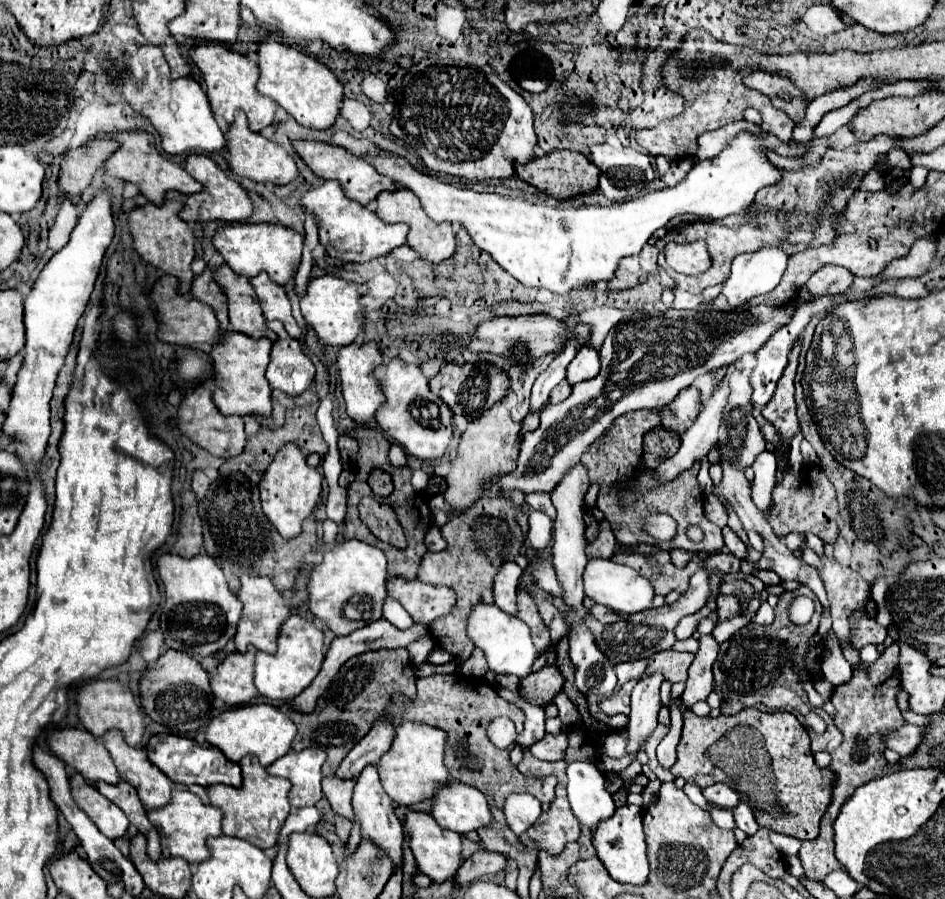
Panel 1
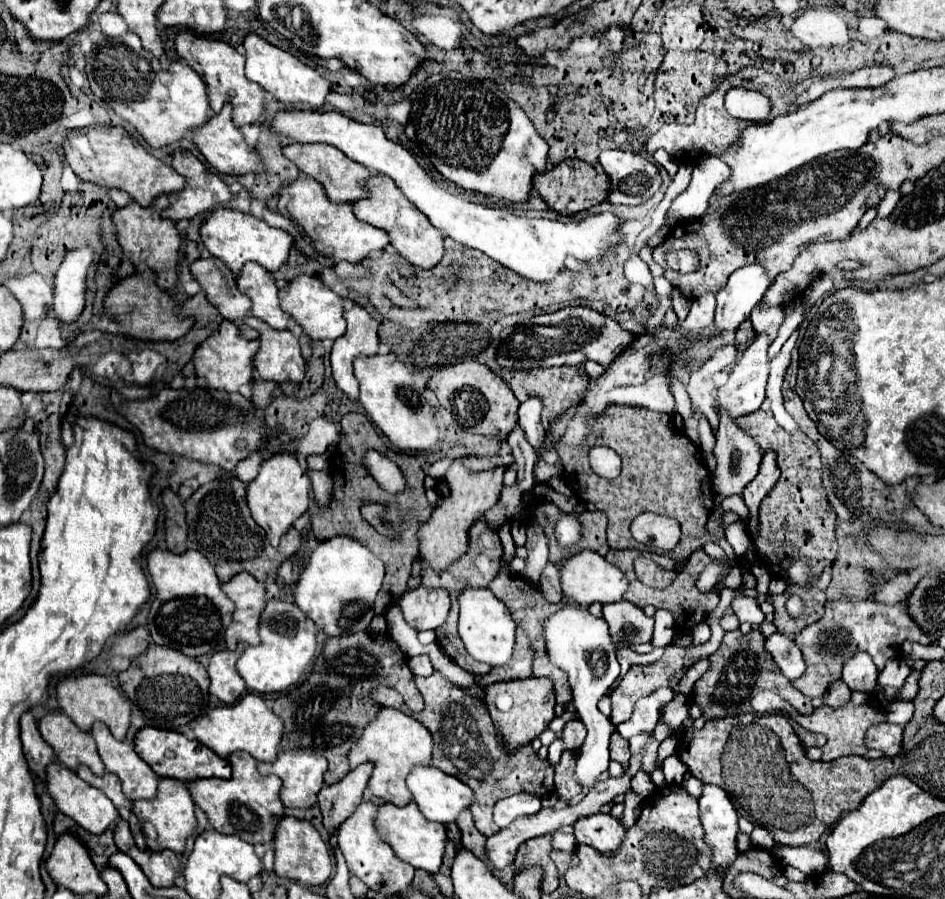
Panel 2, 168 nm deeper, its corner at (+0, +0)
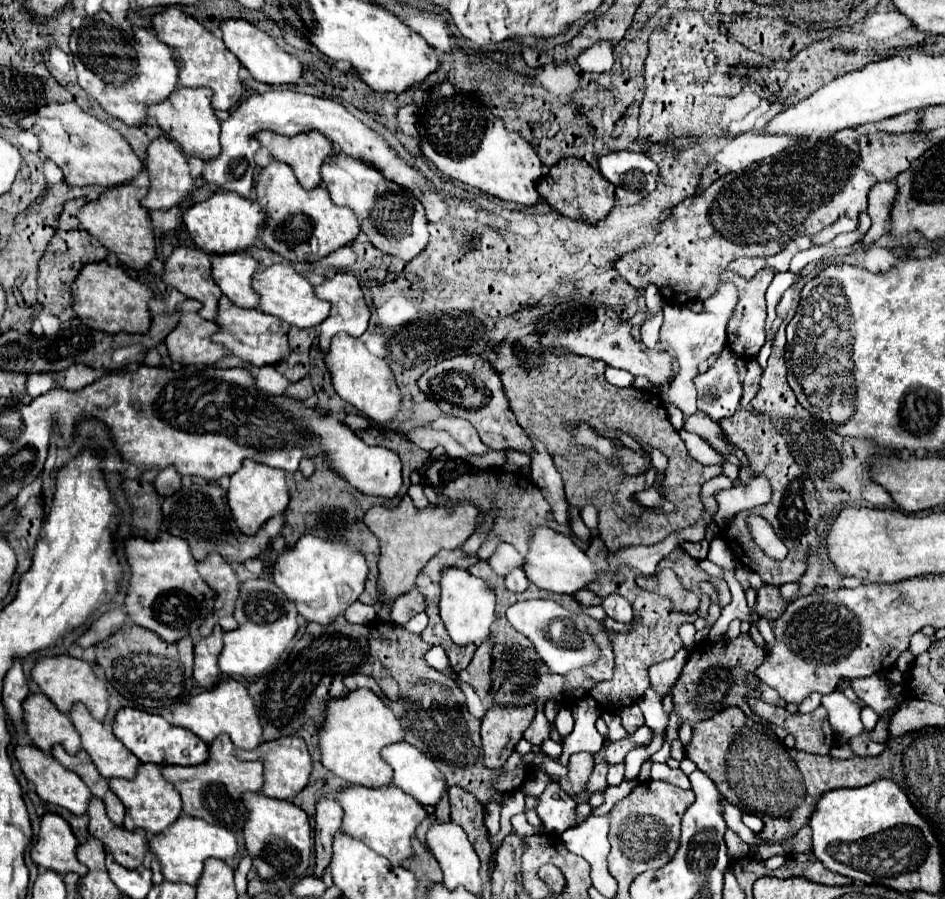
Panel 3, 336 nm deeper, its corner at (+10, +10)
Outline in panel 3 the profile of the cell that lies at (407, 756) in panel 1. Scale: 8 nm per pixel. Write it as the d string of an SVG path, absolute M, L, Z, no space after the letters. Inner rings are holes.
M358 688L344 698L332 698L326 702L326 718L318 738L322 754L320 762L324 768L350 784L378 788L392 782L392 768L380 758L380 750L388 744L400 742L404 730L394 712L372 690Z

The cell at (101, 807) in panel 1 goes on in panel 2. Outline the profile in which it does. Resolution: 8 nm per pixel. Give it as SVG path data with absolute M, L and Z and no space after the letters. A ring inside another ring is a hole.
M54 762L50 766L50 772L46 776L46 786L48 786L48 792L50 796L54 798L58 810L66 816L70 816L72 820L76 820L82 828L86 828L88 832L92 834L102 834L108 830L108 826L116 824L116 820L120 820L118 816L118 810L114 808L112 800L108 800L108 796L104 796L98 788L86 784L84 780L78 778L76 772L68 770L64 764L60 762Z

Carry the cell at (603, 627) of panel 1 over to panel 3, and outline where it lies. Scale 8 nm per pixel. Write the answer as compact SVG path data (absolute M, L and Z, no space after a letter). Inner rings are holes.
M612 594L602 600L602 608L606 610L608 618L614 618L616 622L630 622L632 620L632 606L628 606L628 600Z

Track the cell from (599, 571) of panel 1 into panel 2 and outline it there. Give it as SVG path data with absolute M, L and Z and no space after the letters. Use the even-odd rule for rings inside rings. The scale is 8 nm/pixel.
M584 550L584 552L572 556L570 560L566 560L566 564L562 566L562 572L560 572L560 580L562 580L562 592L566 596L570 596L572 600L578 600L580 604L622 602L624 594L630 588L630 582L620 568L616 568L614 564L606 562L600 554L590 552L590 550Z

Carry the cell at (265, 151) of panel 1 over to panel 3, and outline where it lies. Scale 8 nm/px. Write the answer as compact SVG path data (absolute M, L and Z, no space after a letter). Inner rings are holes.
M180 86L166 100L158 104L150 104L146 110L146 116L154 120L156 126L162 128L182 148L182 152L202 158L202 160L210 160L220 154L220 142L218 142L220 122L210 106L210 98L212 98L212 90L208 88Z

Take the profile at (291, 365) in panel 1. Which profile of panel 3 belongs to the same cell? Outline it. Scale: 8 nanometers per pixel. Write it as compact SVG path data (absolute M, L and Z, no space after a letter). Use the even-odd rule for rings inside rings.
M224 296L218 300L218 316L216 316L216 324L218 324L218 332L212 334L212 340L222 344L228 352L232 352L234 356L242 358L244 362L252 364L252 366L266 366L266 364L276 364L282 362L288 356L288 332L284 322L280 322L278 318L272 318L270 314L264 314L258 308L238 308L232 306L232 302Z

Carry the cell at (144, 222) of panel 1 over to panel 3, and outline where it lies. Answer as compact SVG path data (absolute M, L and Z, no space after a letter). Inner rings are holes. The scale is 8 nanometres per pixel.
M120 184L104 190L96 200L90 200L88 204L84 204L82 210L78 210L76 214L88 234L92 234L110 252L114 252L122 264L136 270L148 266L148 262L156 256L148 210L140 204L146 192L148 192L146 188L138 188L134 184Z

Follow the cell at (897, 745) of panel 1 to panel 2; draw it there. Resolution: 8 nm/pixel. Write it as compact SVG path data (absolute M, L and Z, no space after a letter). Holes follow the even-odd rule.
M876 724L866 732L866 746L882 750L886 756L896 756L902 748L904 726L900 724Z

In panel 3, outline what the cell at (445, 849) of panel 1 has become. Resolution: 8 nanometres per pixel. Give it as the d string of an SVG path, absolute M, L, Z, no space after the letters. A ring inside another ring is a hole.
M352 784L336 794L336 802L344 810L342 828L340 828L344 830L344 834L362 840L368 848L382 854L396 866L400 866L406 858L412 856L412 834L428 814L410 794L402 792L394 784L380 788L366 788Z

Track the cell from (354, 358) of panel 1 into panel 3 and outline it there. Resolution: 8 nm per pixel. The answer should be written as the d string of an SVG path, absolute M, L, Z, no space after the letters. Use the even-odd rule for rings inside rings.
M338 272L336 276L326 278L320 286L314 286L314 294L318 298L328 300L332 304L330 316L320 324L320 336L318 336L318 340L320 340L320 348L322 350L328 350L330 340L332 340L332 336L336 332L348 332L354 338L358 338L358 336L362 336L366 332L368 320L370 320L370 310L368 310L368 304L364 300L364 292L360 288L360 282L358 282L358 278L354 274Z

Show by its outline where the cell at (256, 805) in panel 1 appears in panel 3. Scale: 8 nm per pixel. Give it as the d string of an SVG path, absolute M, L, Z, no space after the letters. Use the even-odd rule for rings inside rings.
M220 734L210 746L208 746L208 760L202 766L162 766L162 776L172 782L174 790L178 790L178 794L182 796L182 810L188 816L194 818L202 818L210 824L222 826L230 832L240 832L244 822L246 822L246 806L242 804L242 792L260 792L262 788L262 762L240 762L234 756L234 744L228 738L228 734Z

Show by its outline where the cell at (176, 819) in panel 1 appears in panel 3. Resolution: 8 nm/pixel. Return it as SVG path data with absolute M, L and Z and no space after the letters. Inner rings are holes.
M138 764L134 778L124 780L124 778L112 778L108 780L110 790L122 800L122 804L126 806L126 816L124 816L124 828L134 830L134 828L142 828L146 832L152 834L160 834L162 830L166 830L182 812L182 800L180 794L176 794L174 786L170 782L164 780L162 770L158 764Z

